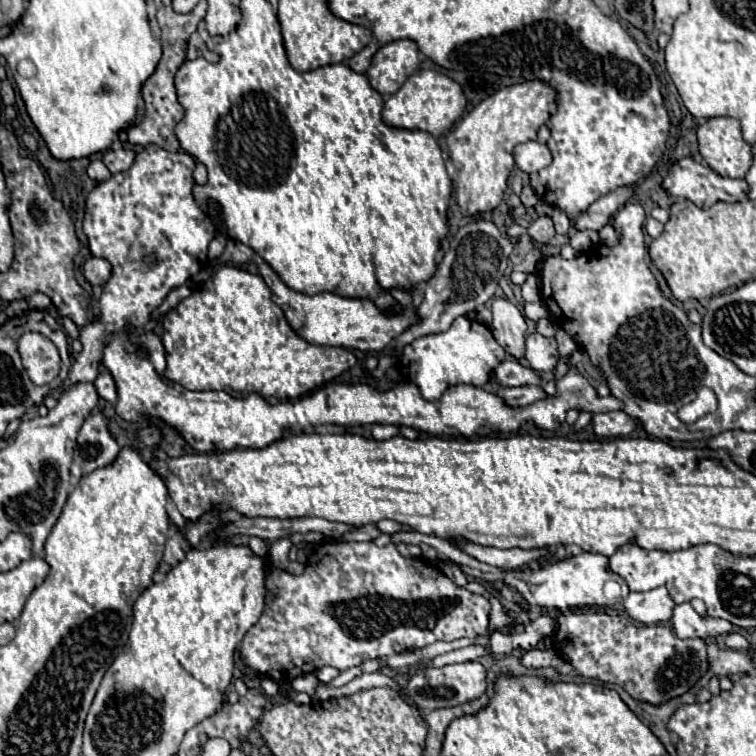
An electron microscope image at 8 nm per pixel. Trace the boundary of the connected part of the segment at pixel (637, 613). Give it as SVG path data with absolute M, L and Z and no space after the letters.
M656 587L646 593L630 593L624 599L626 613L634 621L644 623L644 625L670 621L674 607L676 607L676 603L672 601L666 587Z

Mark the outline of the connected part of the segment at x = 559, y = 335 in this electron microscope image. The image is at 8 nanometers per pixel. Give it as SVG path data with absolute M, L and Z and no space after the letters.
M562 328L557 330L555 339L558 345L559 356L561 357L570 357L571 353L577 349L577 345Z

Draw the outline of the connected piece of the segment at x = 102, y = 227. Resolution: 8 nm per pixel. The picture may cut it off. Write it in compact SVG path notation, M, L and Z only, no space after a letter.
M148 145L146 149L136 153L136 159L128 171L116 173L110 179L96 183L96 187L88 193L84 207L84 221L82 221L84 233L88 237L88 249L92 251L94 257L102 257L112 263L112 277L102 289L98 317L90 325L80 327L80 341L84 349L70 369L70 377L68 377L70 383L52 391L52 397L56 401L72 385L92 383L98 377L102 351L110 339L110 333L126 325L144 327L146 321L150 319L150 313L162 305L166 295L172 289L180 287L186 279L196 275L208 263L208 245L216 237L216 227L212 219L200 209L200 205L192 195L194 167L196 161L186 151L170 153L158 145Z

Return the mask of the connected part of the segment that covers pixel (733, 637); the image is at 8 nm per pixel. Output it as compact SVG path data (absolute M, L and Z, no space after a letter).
M731 632L726 635L725 644L728 648L735 650L747 649L749 647L747 639L736 632Z

